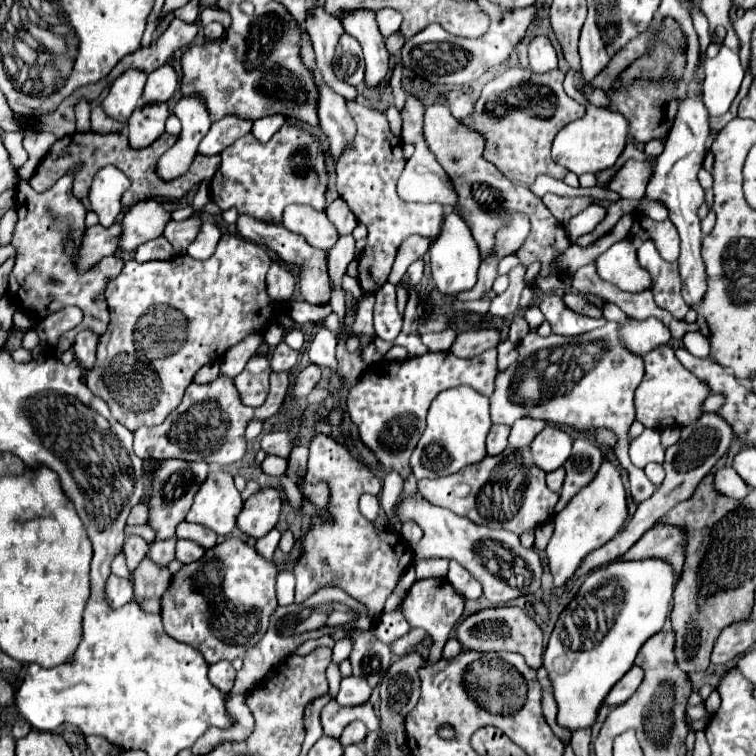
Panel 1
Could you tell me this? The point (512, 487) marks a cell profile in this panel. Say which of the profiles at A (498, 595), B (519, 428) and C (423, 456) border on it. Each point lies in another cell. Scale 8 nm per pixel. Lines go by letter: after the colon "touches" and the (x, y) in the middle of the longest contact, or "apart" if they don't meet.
A: touches (466, 517)
B: touches (518, 447)
C: touches (455, 472)

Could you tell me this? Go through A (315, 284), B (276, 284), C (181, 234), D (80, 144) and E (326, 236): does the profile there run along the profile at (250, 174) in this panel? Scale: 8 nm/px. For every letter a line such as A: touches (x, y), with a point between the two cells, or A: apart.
A: touches (260, 219)
B: apart
C: apart
D: touches (218, 167)
E: touches (299, 204)

